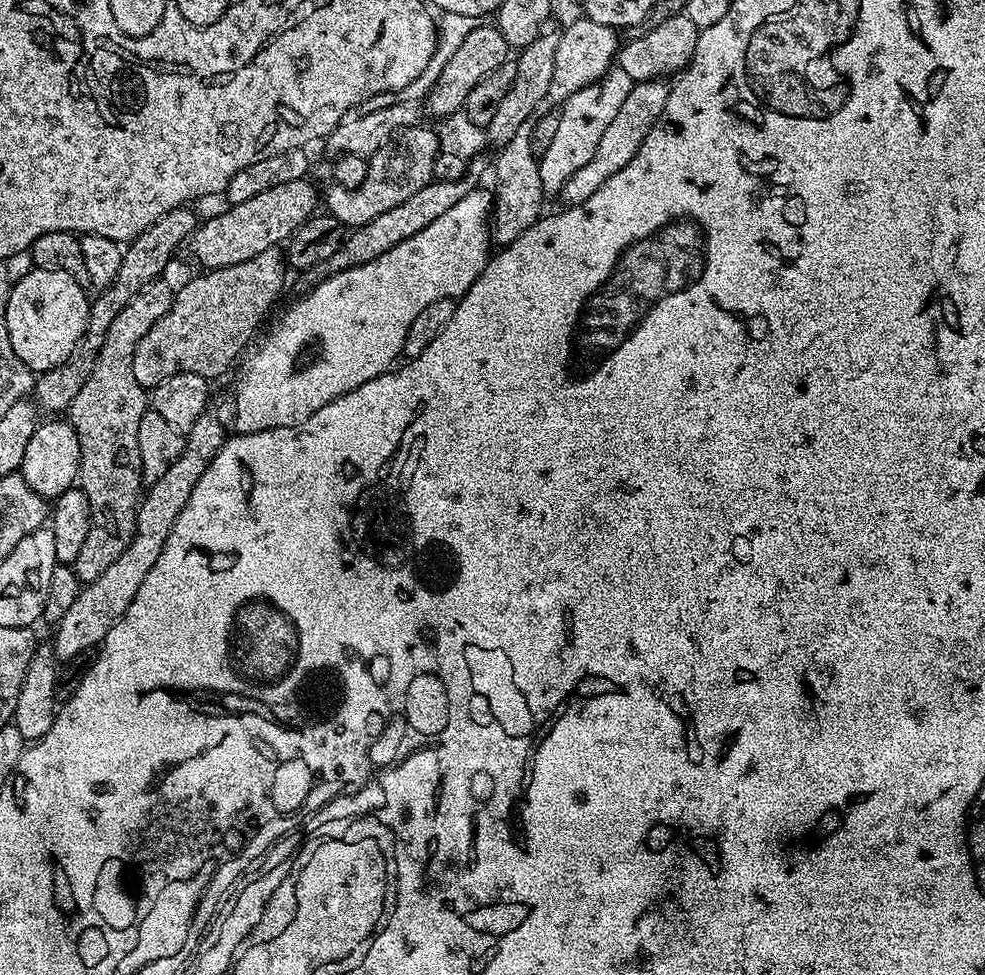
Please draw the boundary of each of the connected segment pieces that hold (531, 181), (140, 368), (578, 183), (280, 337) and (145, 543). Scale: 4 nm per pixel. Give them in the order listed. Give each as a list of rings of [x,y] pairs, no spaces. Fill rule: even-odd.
[[[523,124],[499,149],[496,156],[496,166],[494,166],[494,176],[504,176],[504,180],[494,180],[494,190],[497,196],[492,200],[492,228],[493,237],[501,245],[511,244],[517,240],[530,226],[536,224],[543,215],[544,199],[546,193],[542,186],[540,177],[540,161],[538,153],[532,146],[532,124]]]
[[[279,247],[267,248],[262,254],[254,254],[254,258],[246,258],[246,262],[201,271],[201,276],[177,287],[168,313],[138,342],[138,350],[134,350],[134,378],[138,378],[146,390],[157,388],[166,378],[183,372],[202,374],[210,382],[215,381],[215,376],[222,375],[236,359],[241,359],[240,351],[251,342],[260,319],[271,310],[284,288],[284,272],[285,253]]]
[[[663,79],[633,83],[626,102],[622,102],[622,110],[618,110],[614,122],[610,122],[610,126],[606,126],[602,133],[602,142],[598,142],[594,158],[590,158],[590,162],[586,162],[586,166],[582,166],[577,173],[570,174],[570,178],[566,178],[566,182],[560,187],[558,196],[565,200],[565,205],[586,202],[586,198],[590,198],[590,194],[594,194],[600,189],[602,182],[606,182],[606,178],[614,178],[614,174],[618,174],[618,170],[622,170],[622,166],[626,166],[626,162],[630,162],[630,158],[638,154],[638,146],[646,142],[646,134],[650,134],[654,122],[658,122],[658,118],[662,118],[666,110],[668,89],[669,85]]]
[[[394,246],[386,254],[382,254],[378,258],[374,258],[370,262],[366,262],[360,266],[347,268],[333,276],[327,276],[315,285],[301,300],[296,300],[284,312],[284,317],[277,322],[269,334],[268,340],[264,340],[260,344],[260,349],[249,358],[243,361],[244,369],[240,372],[240,381],[236,384],[236,428],[237,433],[261,432],[267,428],[281,428],[282,426],[294,426],[298,422],[306,422],[306,418],[310,418],[310,414],[314,414],[318,410],[322,410],[322,406],[326,406],[330,402],[334,402],[334,398],[342,398],[342,394],[346,394],[350,390],[354,390],[358,386],[362,386],[362,382],[370,382],[374,378],[378,378],[383,372],[389,371],[401,359],[404,343],[406,342],[406,334],[410,330],[410,322],[414,322],[414,318],[418,318],[418,314],[422,314],[422,310],[426,306],[430,306],[430,302],[435,300],[448,299],[449,292],[456,292],[461,297],[464,294],[460,288],[404,288],[404,280],[400,280],[400,276],[404,276],[404,248]],[[311,344],[317,344],[320,349],[316,352],[316,357],[305,366],[301,372],[296,372],[296,363],[300,360],[300,351],[308,348]]]
[[[209,410],[201,414],[198,422],[194,422],[192,429],[186,433],[184,449],[178,462],[174,462],[174,466],[170,466],[170,470],[166,470],[166,474],[162,474],[158,482],[147,485],[136,510],[136,532],[132,535],[130,546],[118,558],[118,562],[113,562],[103,574],[98,574],[98,578],[87,581],[81,587],[74,606],[66,610],[55,629],[57,632],[54,651],[57,661],[73,660],[78,654],[103,644],[106,634],[110,634],[122,614],[126,614],[130,602],[134,602],[134,594],[138,594],[138,586],[142,586],[146,574],[150,574],[150,566],[158,562],[158,554],[162,554],[162,546],[166,546],[166,538],[170,538],[170,530],[174,530],[178,514],[186,510],[186,502],[190,502],[190,494],[194,494],[198,478],[202,478],[209,462],[224,445],[224,424],[214,412]]]

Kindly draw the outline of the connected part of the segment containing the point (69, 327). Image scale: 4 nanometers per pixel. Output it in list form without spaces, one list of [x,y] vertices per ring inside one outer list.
[[[33,268],[9,287],[6,330],[10,334],[10,346],[14,346],[14,354],[34,374],[54,370],[54,366],[62,366],[72,356],[88,321],[90,296],[84,291],[85,285],[74,282],[70,274],[41,268]]]

